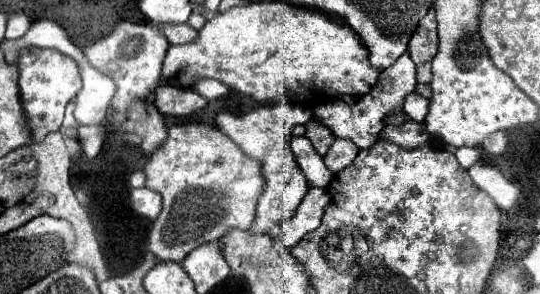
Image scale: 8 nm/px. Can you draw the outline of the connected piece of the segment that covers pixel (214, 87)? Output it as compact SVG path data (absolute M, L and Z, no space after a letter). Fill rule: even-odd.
M202 79L194 85L194 91L204 95L206 99L220 99L220 97L226 97L230 93L230 87L220 83L220 81L214 81L214 79Z

